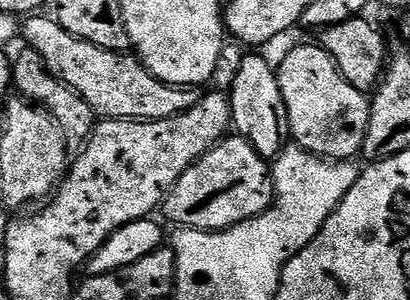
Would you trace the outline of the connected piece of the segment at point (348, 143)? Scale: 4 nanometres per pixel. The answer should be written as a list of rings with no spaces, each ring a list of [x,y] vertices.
[[[296,47],[278,63],[280,92],[286,101],[288,130],[295,146],[321,159],[352,161],[364,150],[370,121],[369,96],[354,89],[323,47]]]

